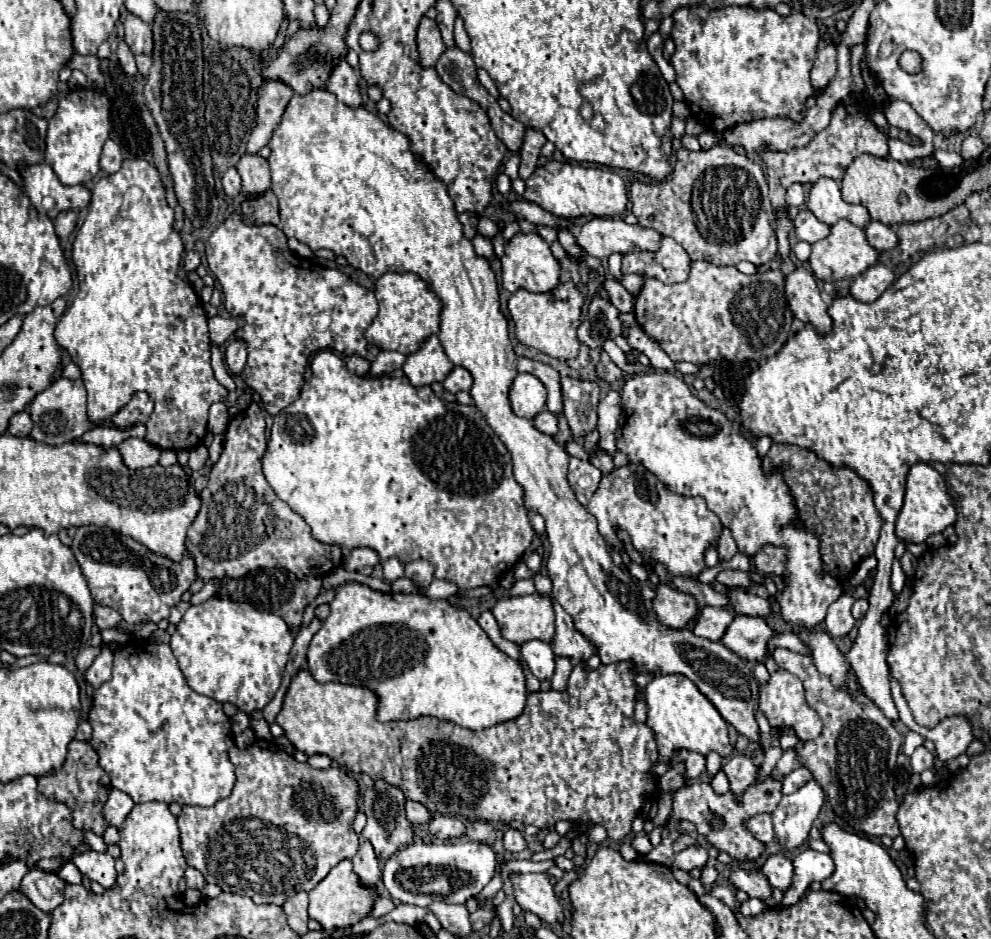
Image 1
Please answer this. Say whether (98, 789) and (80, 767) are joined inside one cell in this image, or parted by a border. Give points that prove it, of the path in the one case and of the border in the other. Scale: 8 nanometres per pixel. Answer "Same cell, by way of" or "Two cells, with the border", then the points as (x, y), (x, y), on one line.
Same cell, by way of (88, 788)

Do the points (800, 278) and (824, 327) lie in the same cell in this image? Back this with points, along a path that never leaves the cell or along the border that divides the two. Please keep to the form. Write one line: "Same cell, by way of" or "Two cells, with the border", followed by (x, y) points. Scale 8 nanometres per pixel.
Same cell, by way of (808, 308)

